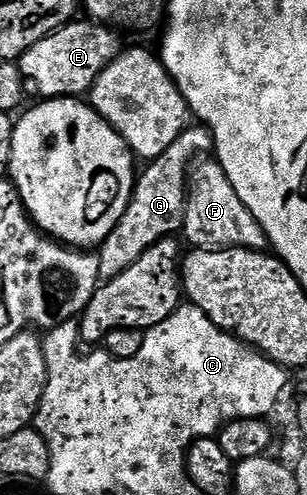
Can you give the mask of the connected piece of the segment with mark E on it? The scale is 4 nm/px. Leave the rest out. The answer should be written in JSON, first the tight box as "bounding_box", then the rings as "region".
{"bounding_box":[19,19,123,99],"region":[[[74,19],[47,35],[47,39],[39,39],[31,51],[21,56],[19,68],[26,94],[34,93],[37,99],[80,98],[88,94],[98,75],[120,55],[123,42],[110,26],[98,25],[89,19],[81,20]]]}

